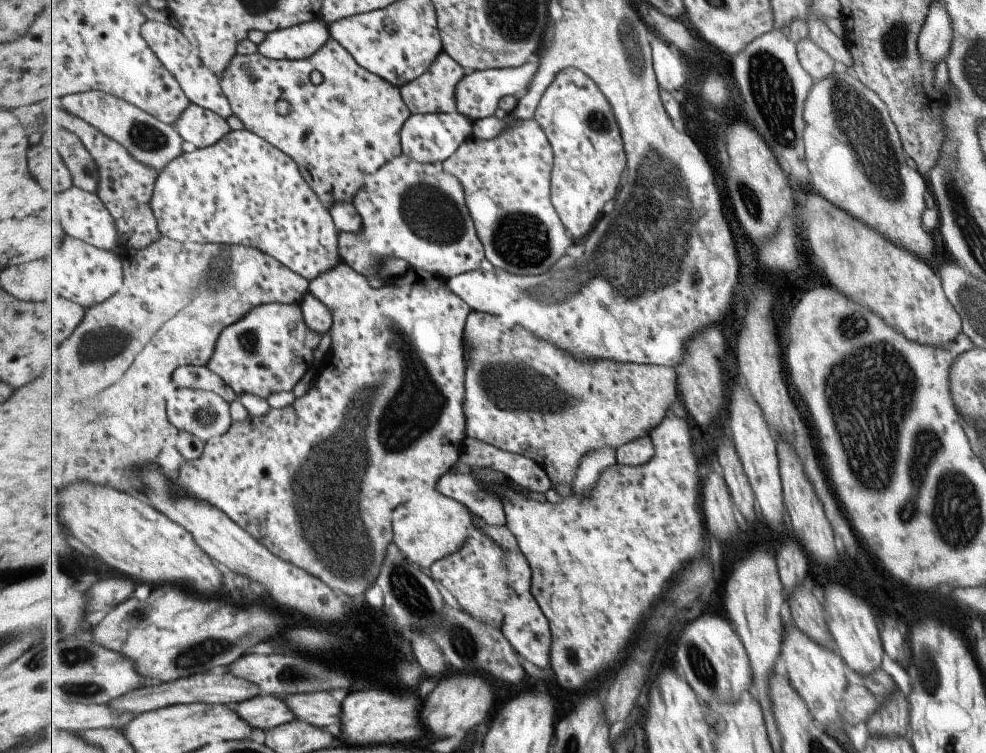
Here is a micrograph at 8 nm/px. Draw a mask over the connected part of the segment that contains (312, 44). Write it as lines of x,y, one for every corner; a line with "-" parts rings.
321,19
269,32
267,38
259,44
259,53
271,59
300,60
309,58
331,38
329,28
330,26

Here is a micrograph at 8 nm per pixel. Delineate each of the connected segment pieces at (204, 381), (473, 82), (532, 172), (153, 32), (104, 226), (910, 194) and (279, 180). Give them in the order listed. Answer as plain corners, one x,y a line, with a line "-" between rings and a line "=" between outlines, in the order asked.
183,366
177,368
173,374
173,383
180,388
204,389
219,394
229,403
238,399
238,396
215,374
211,368
205,366
=
538,52
531,61
519,67
488,69
472,73
467,71
465,78
457,84
457,111
459,114
469,116
469,120
473,121
494,116
505,96
509,96
515,90
527,90
531,86
539,66
541,66
541,56
=
536,119
519,120
509,126
507,132
489,141
472,136
461,144
451,158
445,160
445,170
457,176
465,188
468,210
484,243
486,259
493,267
515,275
541,275
551,271
570,251
578,251
552,202
553,166
553,148
=
148,19
144,23
142,34
149,47
156,52
157,57
165,64
169,72
173,76
176,76
177,81
184,88
185,95
188,96
191,103
203,106
203,108
207,108
223,116
225,119
229,119
234,115
233,108
227,96
225,96
217,74
213,74
213,70
209,70
201,62
201,58
199,58
196,48
191,44
191,40
179,28
164,24
160,21
=
74,186
70,190
60,193
57,208
55,208
53,202
49,201
46,209
57,209
61,224
63,224
68,236
83,240
96,248
117,252
119,240
121,241
121,236
117,232
117,222
115,222
115,218
113,218
103,200
96,193
=
837,69
836,72
829,74
827,78
819,80
819,82
814,82
809,90
809,97
805,102
804,107
804,120
805,120
805,131
804,131
804,142
806,146
806,160
809,166
809,175
811,180
811,188
816,192
816,194
821,198
825,198
827,202
833,204
836,208
843,210
847,215
853,216
861,220
865,226
869,226
871,230
879,232
883,238
887,238
889,242
893,242
893,246
901,246
903,250
907,250
909,254
921,258
923,261
931,258
935,251
935,241
936,236
934,234
929,234
921,226
921,212
926,208
923,196
925,196
925,191
927,186
923,182
923,178
917,173
917,170
909,168
907,166
906,159
908,158
903,152
901,142
899,140
899,134
897,133
897,128
895,124
891,122
891,116
885,108
885,104
879,100
879,96
873,92
857,92
857,88
863,88
857,78
854,78
850,71
844,69
=
246,129
231,131
218,144
185,152
169,163
157,178
151,206
162,236
178,242
253,246
277,258
309,282
343,262
339,246
341,230
325,202
309,186
301,166
289,154

